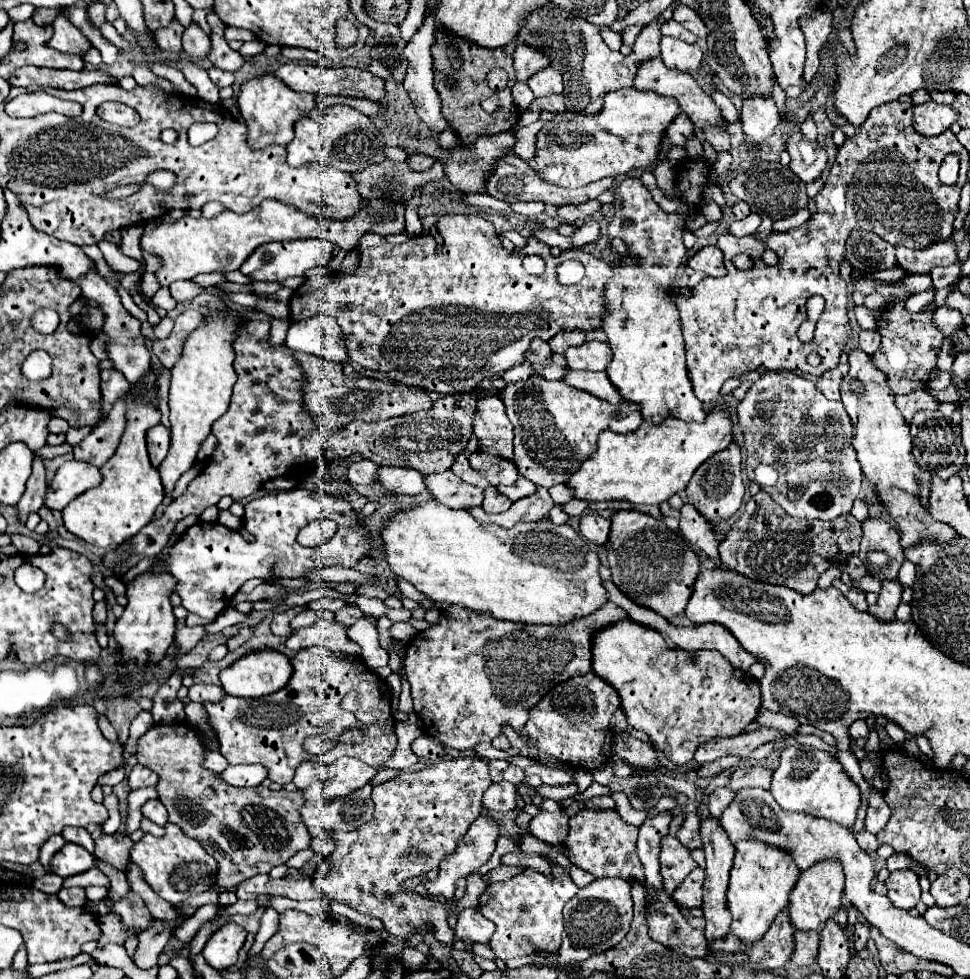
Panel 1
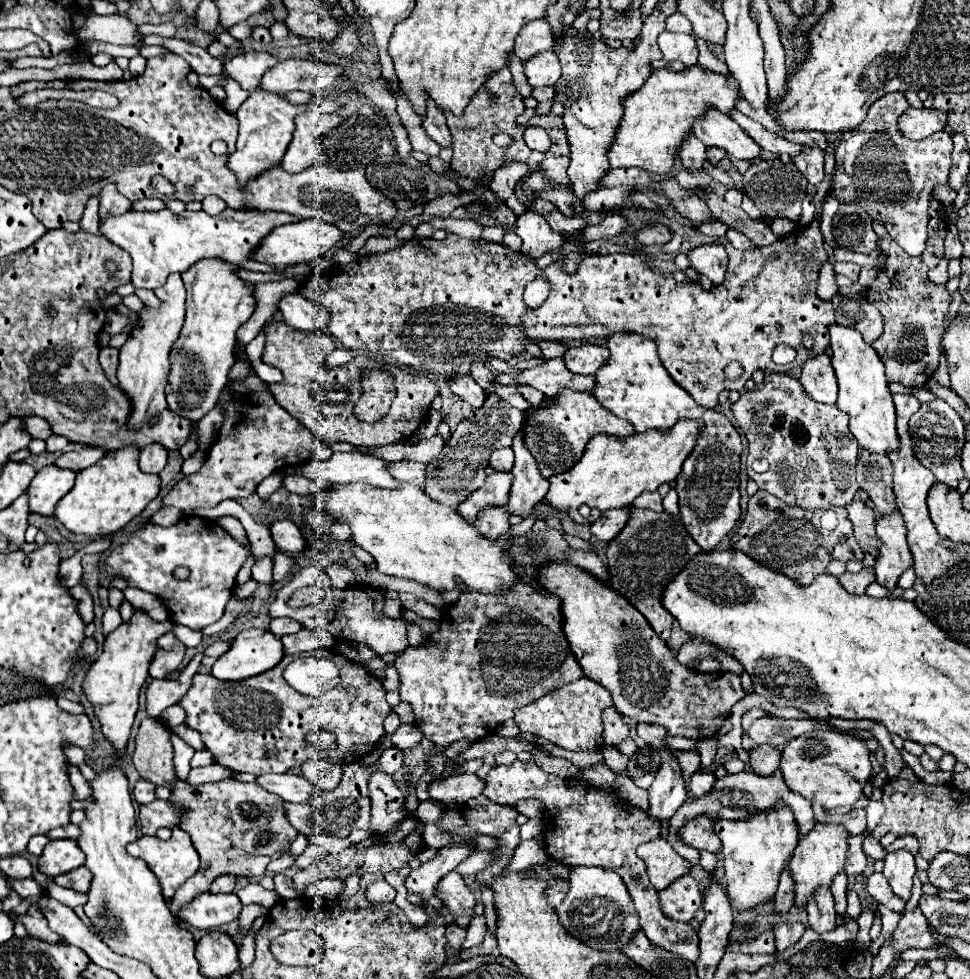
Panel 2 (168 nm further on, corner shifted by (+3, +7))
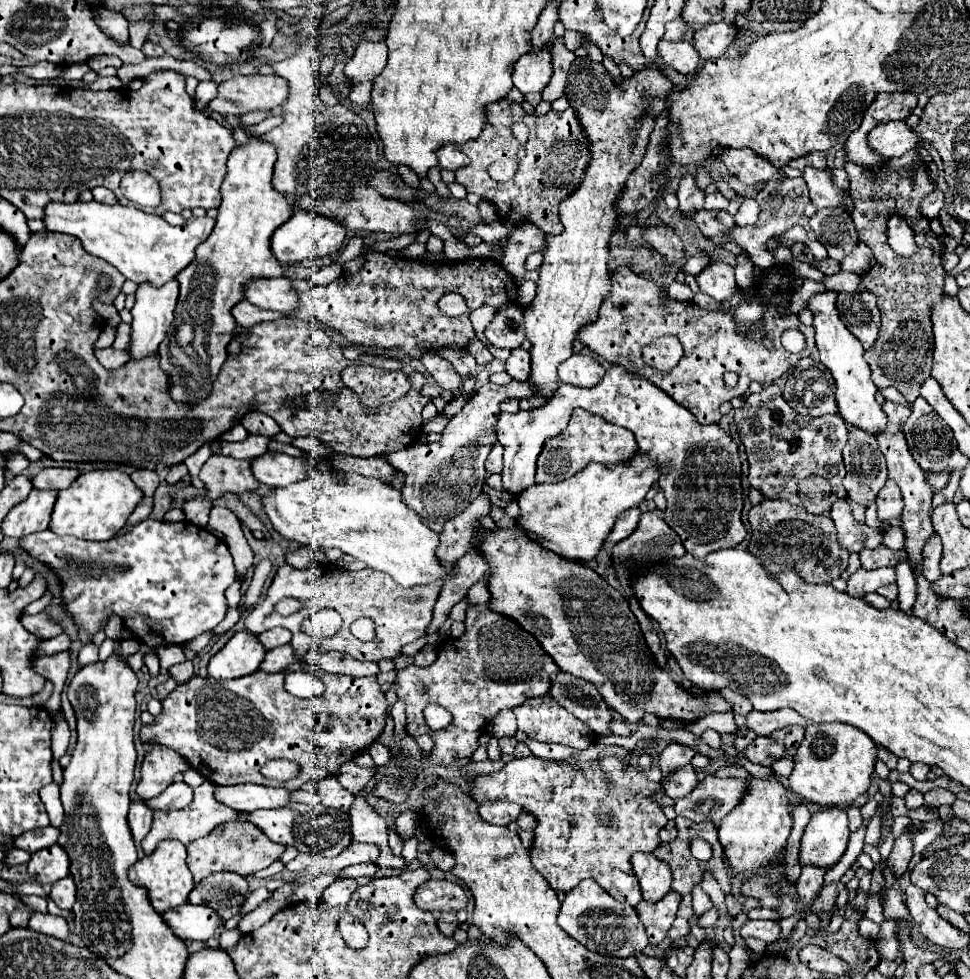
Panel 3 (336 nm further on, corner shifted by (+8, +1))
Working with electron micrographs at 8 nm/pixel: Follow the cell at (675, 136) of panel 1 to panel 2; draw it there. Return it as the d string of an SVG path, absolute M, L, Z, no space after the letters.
M689 136L689 138L683 142L679 156L681 156L681 164L683 164L689 172L703 170L705 146L703 146L695 136Z

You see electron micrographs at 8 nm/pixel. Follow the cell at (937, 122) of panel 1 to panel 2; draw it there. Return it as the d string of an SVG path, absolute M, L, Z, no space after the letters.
M909 108L899 116L899 132L909 140L923 140L943 130L947 124L947 112L933 108Z

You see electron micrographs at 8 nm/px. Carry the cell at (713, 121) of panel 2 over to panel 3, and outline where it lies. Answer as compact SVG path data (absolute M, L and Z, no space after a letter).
M724 148L716 156L716 160L722 162L746 186L754 186L758 182L768 182L772 178L776 178L776 180L784 178L780 168L772 166L770 160L754 154L754 150L750 150L750 148L738 148L738 150Z

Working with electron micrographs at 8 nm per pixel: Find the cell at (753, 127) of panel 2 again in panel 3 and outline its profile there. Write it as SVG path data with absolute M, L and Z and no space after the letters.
M810 152L806 156L800 156L796 160L792 160L788 166L792 168L798 168L798 170L804 170L806 166L814 166L814 168L820 168L820 170L826 170L826 154L824 152Z

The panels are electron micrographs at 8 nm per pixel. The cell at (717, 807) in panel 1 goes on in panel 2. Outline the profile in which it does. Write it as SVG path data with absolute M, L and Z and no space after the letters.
M697 770L693 776L691 776L691 780L689 780L689 790L691 790L691 794L693 796L705 796L707 792L711 792L711 788L713 788L713 784L715 784L715 776L711 774L711 772L705 772L705 770Z

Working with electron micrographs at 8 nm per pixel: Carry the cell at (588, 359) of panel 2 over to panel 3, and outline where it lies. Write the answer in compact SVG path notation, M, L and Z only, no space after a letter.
M572 354L568 360L564 360L558 366L558 376L564 384L572 384L572 386L584 386L584 388L592 388L600 382L604 374L602 364L588 354Z

